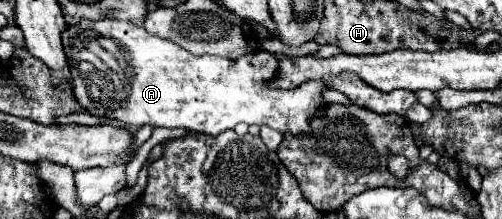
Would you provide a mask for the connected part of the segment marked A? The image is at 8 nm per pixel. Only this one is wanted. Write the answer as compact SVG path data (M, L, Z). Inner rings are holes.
M84 18L84 22L68 26L62 32L62 44L72 72L74 96L80 104L94 116L114 118L132 126L182 126L216 136L244 122L258 126L266 124L282 134L302 134L310 132L308 120L324 106L322 90L326 84L320 80L310 80L290 90L268 88L266 82L274 78L278 60L266 50L238 60L192 56L176 42L152 36L142 26L134 26L132 22L112 18ZM100 38L114 40L116 48L106 52L106 48L100 48L98 44Z

